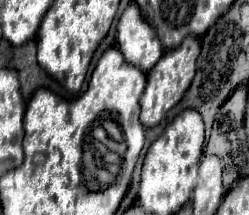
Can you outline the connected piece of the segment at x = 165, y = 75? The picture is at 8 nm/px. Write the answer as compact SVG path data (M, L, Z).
M188 36L176 50L168 50L158 60L156 68L152 68L152 72L148 72L148 84L146 84L146 90L140 98L140 122L144 124L144 128L158 126L162 122L162 118L166 116L166 112L182 100L184 92L192 84L198 54L200 54L200 42L194 36Z

